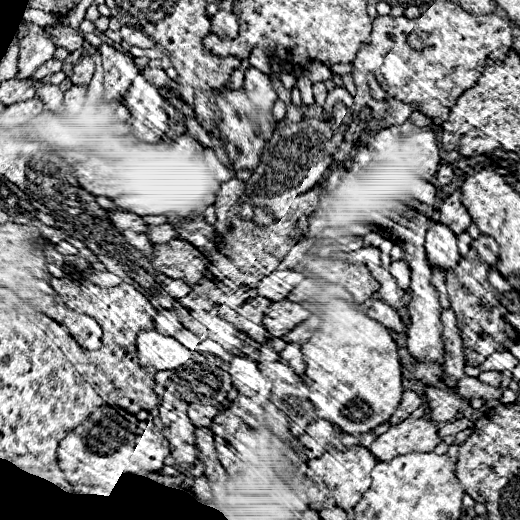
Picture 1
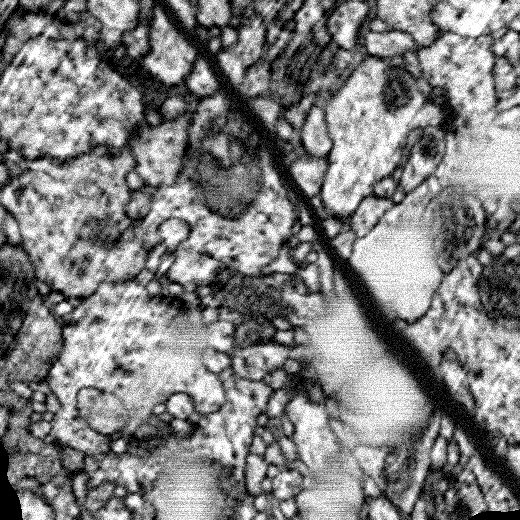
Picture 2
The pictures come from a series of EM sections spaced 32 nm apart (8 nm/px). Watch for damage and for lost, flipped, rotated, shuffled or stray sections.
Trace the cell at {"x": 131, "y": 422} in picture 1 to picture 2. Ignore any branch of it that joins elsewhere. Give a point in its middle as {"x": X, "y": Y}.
{"x": 519, "y": 288}

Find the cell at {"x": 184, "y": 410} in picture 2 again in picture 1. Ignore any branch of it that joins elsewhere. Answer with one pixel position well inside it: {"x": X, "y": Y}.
{"x": 224, "y": 23}

